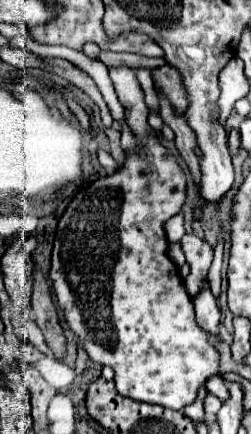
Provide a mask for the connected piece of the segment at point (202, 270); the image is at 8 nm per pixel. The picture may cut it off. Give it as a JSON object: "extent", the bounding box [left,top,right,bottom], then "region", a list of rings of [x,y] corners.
{"extent":[181,234,213,298],"region":[[[185,234],[181,238],[181,246],[185,252],[187,264],[191,266],[191,272],[185,278],[185,290],[193,298],[199,294],[203,280],[207,280],[207,270],[213,260],[213,250],[205,240],[197,238],[195,234]]]}

